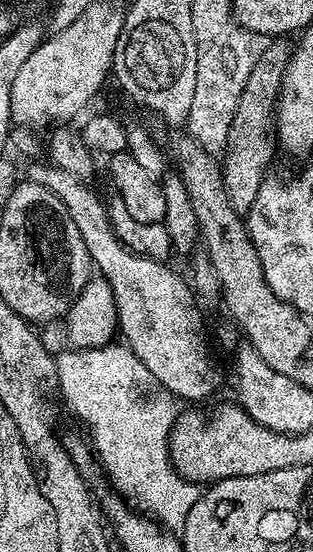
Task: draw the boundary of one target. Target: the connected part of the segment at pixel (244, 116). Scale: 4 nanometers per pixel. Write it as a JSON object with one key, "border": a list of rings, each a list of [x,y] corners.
{"border":[[[283,37],[269,43],[262,56],[255,61],[232,115],[227,145],[221,161],[222,179],[232,207],[242,215],[254,204],[259,193],[259,185],[268,172],[266,169],[275,153],[277,154],[275,112],[282,79],[292,55],[293,47],[288,43],[289,41]]]}

